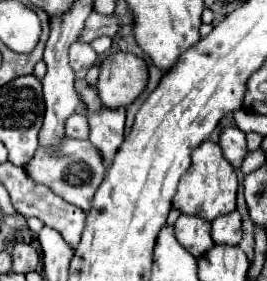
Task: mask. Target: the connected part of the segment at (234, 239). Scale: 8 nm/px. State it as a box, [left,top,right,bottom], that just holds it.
[211,211,241,245]

